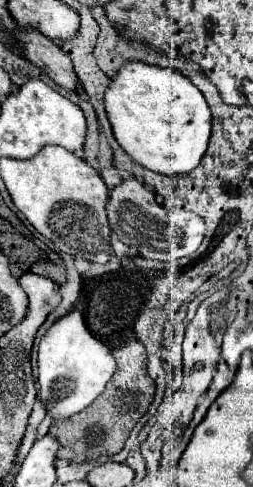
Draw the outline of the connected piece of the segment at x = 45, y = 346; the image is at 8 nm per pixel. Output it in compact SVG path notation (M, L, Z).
M78 309L56 321L40 341L38 349L38 383L40 401L52 415L52 421L66 421L72 415L86 409L106 387L116 371L110 349L100 343L84 325L84 317Z

